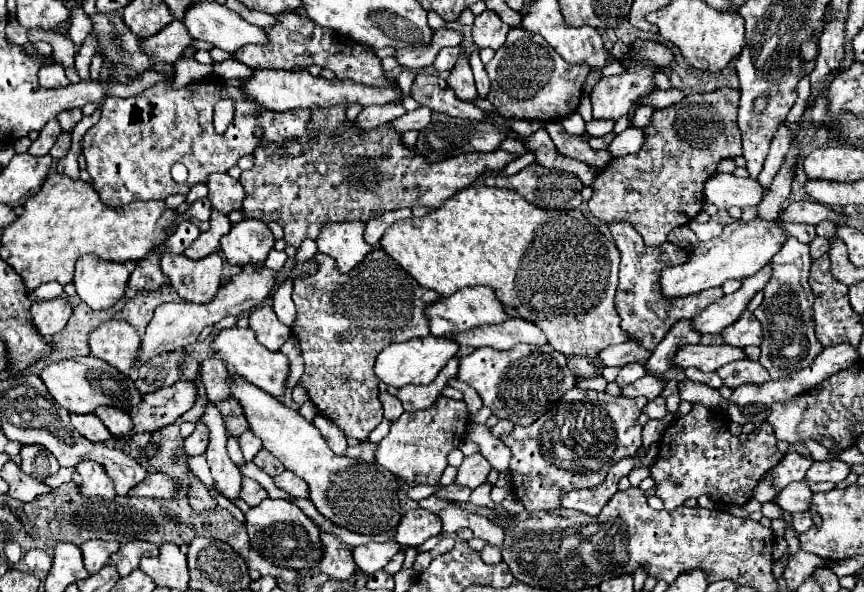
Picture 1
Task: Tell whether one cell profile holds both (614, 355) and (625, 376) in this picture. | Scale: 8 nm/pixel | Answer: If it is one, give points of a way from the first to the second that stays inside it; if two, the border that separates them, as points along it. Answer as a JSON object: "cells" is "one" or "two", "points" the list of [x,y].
{"cells":"two","points":[[620,369],[623,366],[632,363],[639,363],[644,365]]}

